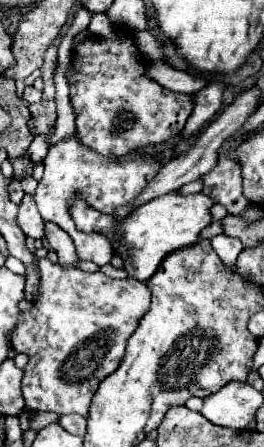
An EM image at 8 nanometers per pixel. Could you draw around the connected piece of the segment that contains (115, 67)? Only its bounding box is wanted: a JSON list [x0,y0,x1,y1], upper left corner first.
[68,26,192,158]

